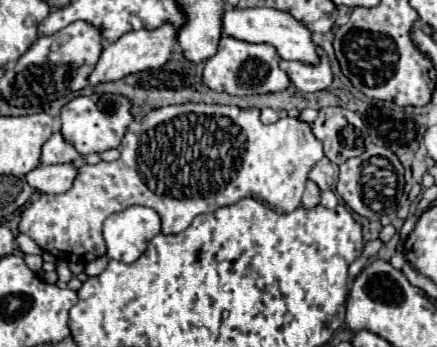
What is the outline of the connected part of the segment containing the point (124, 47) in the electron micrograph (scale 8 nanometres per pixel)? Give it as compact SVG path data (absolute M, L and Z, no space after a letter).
M163 24L163 28L157 28L155 32L137 30L137 32L129 32L127 36L121 36L117 42L107 44L103 48L99 62L95 64L95 68L89 76L89 84L95 86L99 82L121 80L123 76L129 76L129 74L135 74L135 72L161 68L171 56L171 48L173 48L175 38L177 38L177 32L175 32L175 28L171 28L171 24Z

